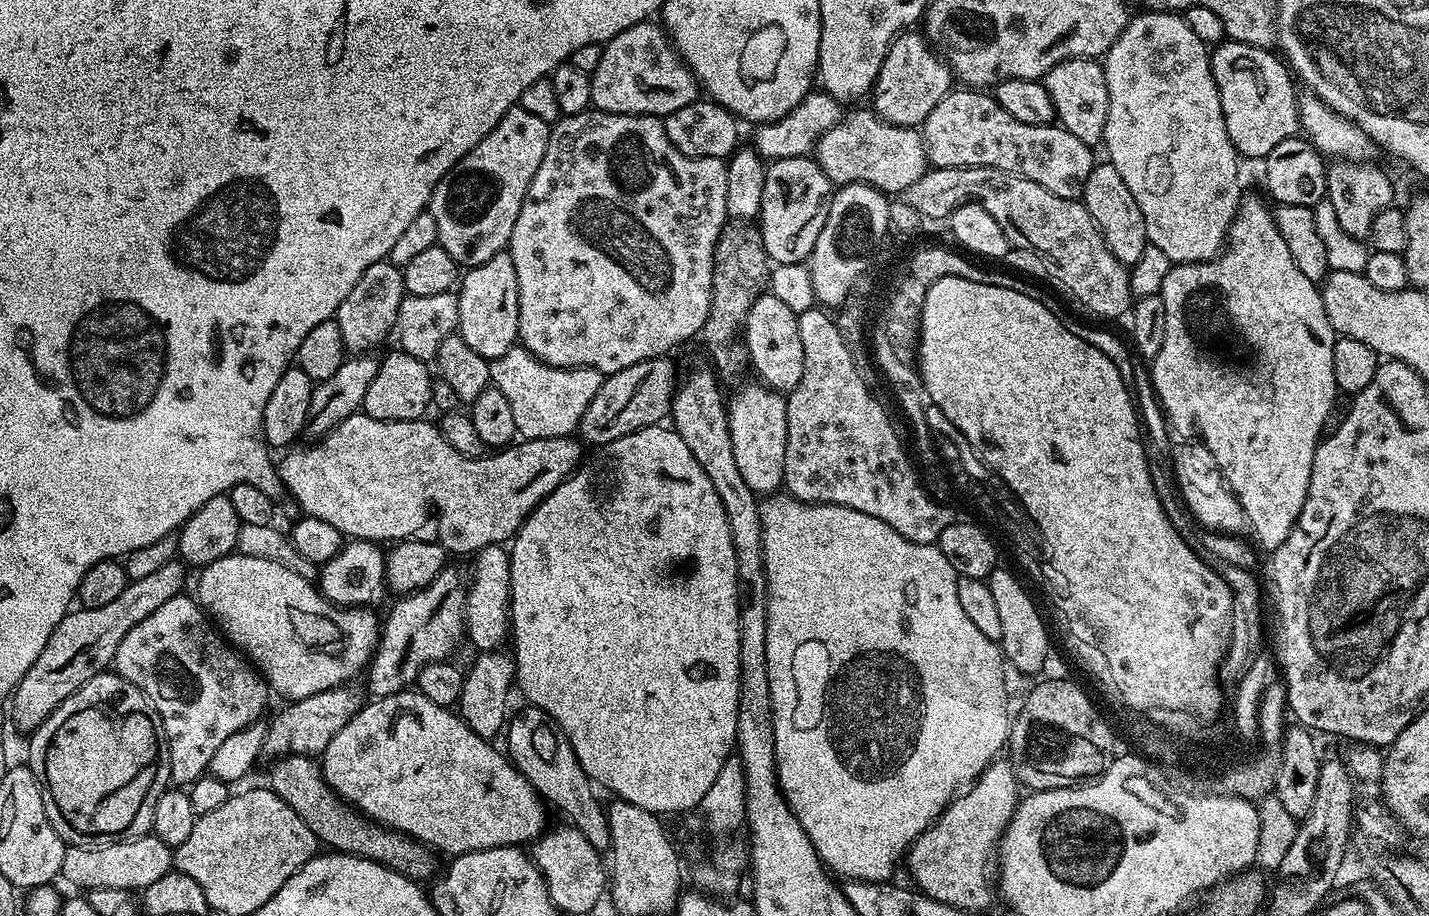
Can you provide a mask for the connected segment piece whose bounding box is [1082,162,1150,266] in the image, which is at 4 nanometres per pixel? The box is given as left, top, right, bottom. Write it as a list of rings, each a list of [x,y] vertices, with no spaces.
[[[1107,162],[1097,163],[1090,170],[1090,178],[1084,183],[1082,197],[1084,209],[1094,218],[1106,246],[1125,266],[1131,266],[1142,258],[1142,250],[1148,248],[1146,222],[1142,218],[1142,210],[1138,210],[1138,202],[1134,202],[1134,194],[1130,194],[1130,186],[1122,179],[1122,174],[1114,170],[1114,166]]]

